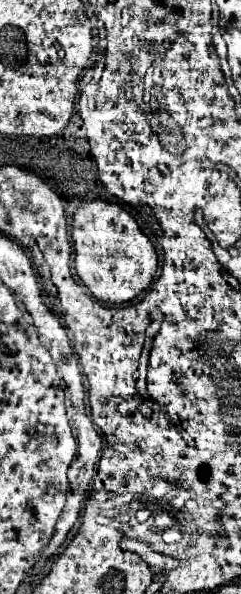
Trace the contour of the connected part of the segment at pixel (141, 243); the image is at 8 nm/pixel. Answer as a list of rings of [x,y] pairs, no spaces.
[[[84,199],[74,213],[74,271],[90,289],[92,297],[102,303],[134,301],[152,283],[158,271],[158,255],[150,239],[140,231],[136,219],[118,203],[102,199]]]

